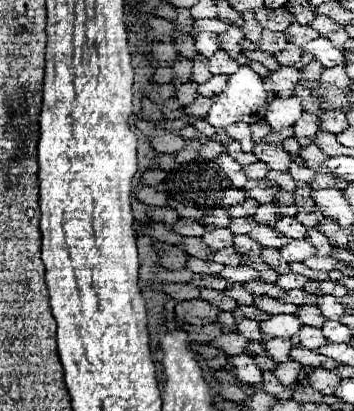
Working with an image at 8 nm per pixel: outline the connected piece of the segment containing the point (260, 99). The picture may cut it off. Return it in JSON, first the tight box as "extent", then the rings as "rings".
{"extent":[206,67,274,129],"rings":[[[240,67],[228,77],[228,85],[212,101],[212,107],[206,115],[206,121],[216,129],[226,129],[232,123],[256,123],[266,115],[266,103],[274,95],[264,91],[260,75],[250,67]]]}

